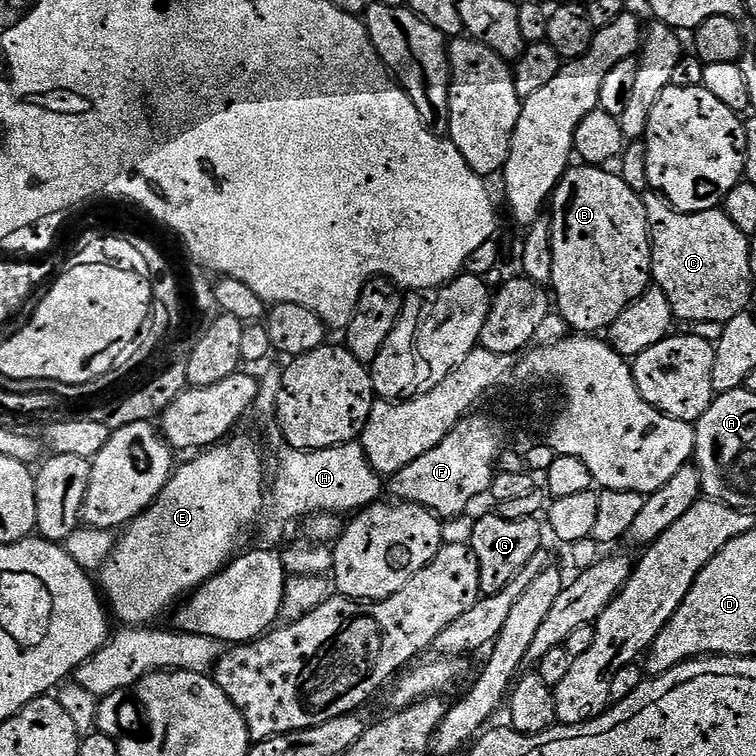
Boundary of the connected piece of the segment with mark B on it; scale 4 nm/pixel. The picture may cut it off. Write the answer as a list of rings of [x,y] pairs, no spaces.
[[[577,166],[569,167],[564,173],[564,177],[560,179],[559,186],[552,193],[550,201],[550,219],[552,221],[552,241],[554,242],[554,278],[550,285],[551,291],[554,293],[554,304],[558,307],[558,314],[567,322],[569,329],[576,334],[600,334],[603,333],[614,322],[614,318],[618,318],[618,314],[622,314],[622,310],[626,310],[626,306],[630,302],[637,300],[644,291],[650,286],[652,280],[652,242],[648,231],[648,215],[644,209],[644,202],[641,193],[630,190],[630,186],[626,186],[626,182],[615,171],[609,170],[604,166]]]

